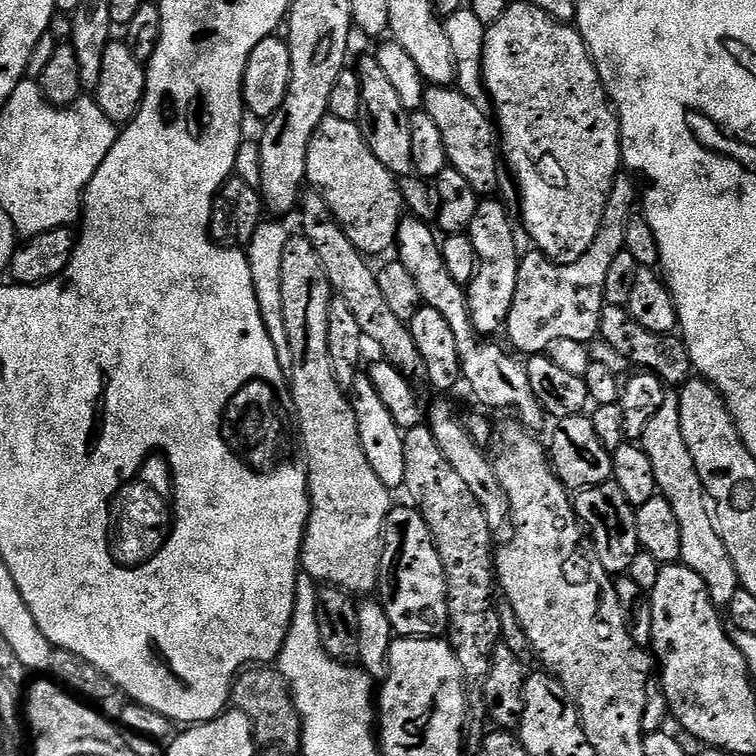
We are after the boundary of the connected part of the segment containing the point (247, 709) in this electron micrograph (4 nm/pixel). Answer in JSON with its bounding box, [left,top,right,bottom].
[231,666,300,753]

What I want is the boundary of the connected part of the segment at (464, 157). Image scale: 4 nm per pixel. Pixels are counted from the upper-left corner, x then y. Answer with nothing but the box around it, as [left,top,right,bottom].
[422,86,502,193]

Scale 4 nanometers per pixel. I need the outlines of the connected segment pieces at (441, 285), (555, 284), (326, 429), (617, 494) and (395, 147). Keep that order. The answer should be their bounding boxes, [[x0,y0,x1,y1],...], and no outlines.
[[394,219,546,430],[506,170,638,357],[281,234,394,594],[574,482,641,574],[358,54,413,177]]

